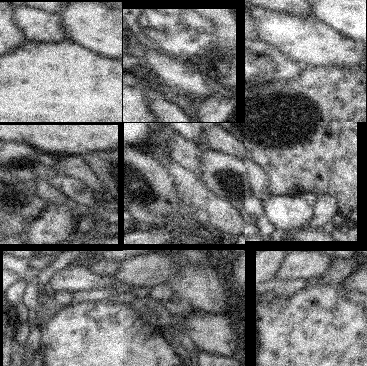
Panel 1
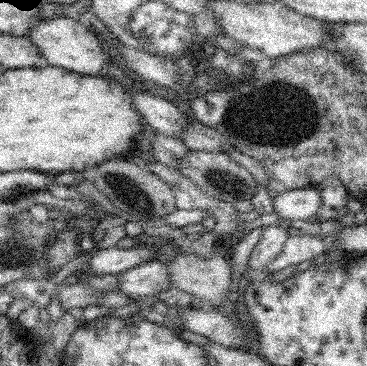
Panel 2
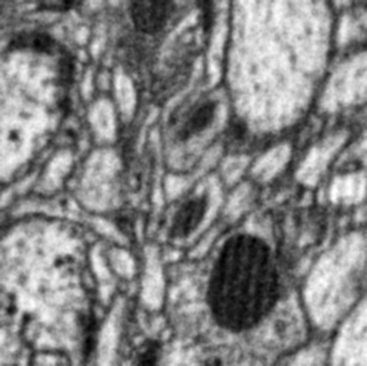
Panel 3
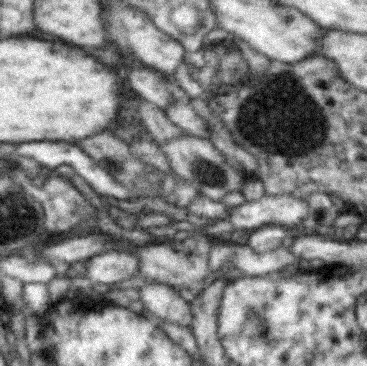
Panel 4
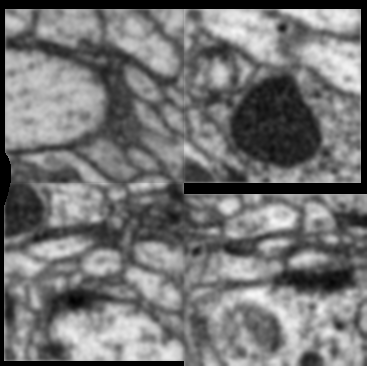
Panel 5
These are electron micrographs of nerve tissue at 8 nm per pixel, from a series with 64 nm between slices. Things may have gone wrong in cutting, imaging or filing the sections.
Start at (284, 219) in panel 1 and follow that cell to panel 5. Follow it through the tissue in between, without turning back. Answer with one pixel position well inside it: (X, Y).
(270, 219)

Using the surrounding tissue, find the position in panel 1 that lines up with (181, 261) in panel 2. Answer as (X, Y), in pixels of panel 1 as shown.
(171, 258)

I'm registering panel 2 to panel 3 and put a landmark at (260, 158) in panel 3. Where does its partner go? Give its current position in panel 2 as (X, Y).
(147, 119)

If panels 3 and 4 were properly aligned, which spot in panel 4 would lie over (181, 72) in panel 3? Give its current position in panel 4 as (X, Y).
(73, 188)

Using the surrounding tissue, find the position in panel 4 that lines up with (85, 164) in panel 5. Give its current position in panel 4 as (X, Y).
(81, 155)

